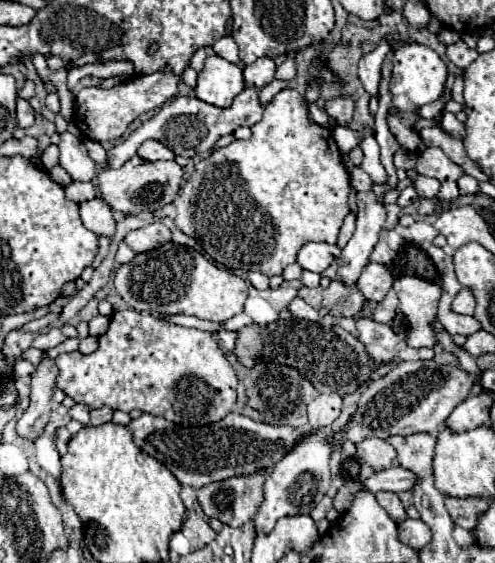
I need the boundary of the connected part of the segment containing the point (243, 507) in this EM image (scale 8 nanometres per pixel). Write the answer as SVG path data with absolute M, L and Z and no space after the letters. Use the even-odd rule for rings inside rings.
M259 469L253 475L239 475L239 477L231 477L225 481L209 483L197 489L197 501L207 517L215 517L229 527L241 527L247 521L251 521L257 513L257 507L261 507L263 485L265 485L265 479L269 479L269 475L271 475L271 469Z

